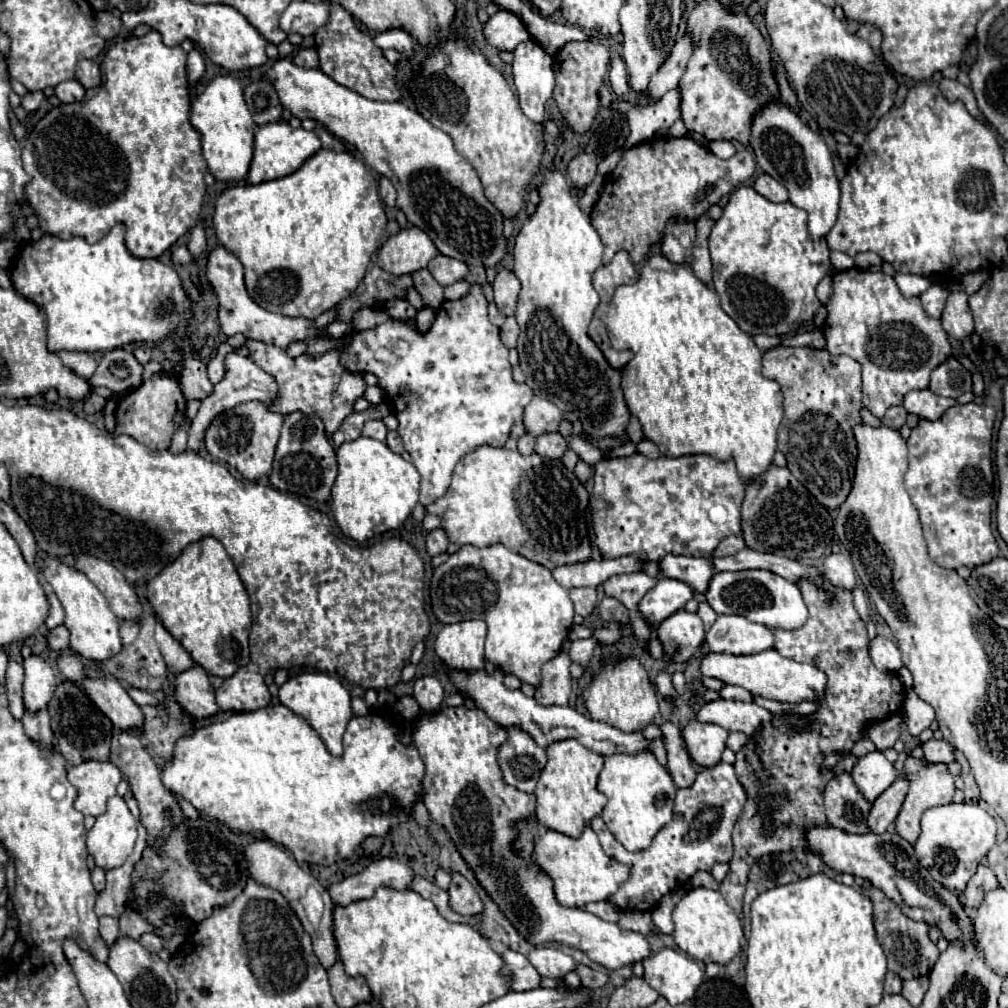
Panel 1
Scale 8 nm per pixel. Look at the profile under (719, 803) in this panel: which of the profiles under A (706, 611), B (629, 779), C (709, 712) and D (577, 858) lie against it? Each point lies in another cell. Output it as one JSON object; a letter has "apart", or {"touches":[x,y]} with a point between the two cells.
{"A":"apart","B":{"touches":[653,837]},"C":"apart","D":{"touches":[613,858]}}

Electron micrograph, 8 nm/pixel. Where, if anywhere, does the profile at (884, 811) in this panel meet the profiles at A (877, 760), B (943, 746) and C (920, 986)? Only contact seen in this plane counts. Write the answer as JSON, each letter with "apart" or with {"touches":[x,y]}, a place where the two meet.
{"A":{"touches":[885,789]},"B":"apart","C":"apart"}

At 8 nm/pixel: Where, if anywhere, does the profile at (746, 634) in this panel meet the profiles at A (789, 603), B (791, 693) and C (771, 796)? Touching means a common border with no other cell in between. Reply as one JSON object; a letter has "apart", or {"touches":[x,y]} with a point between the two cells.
{"A":{"touches":[746,619]},"B":{"touches":[742,655]},"C":{"touches":[774,638]}}

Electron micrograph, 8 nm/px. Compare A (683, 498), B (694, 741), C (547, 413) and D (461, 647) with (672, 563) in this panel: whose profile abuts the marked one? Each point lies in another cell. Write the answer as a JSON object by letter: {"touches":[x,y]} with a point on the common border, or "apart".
{"A":{"touches":[684,555]},"B":"apart","C":"apart","D":"apart"}

